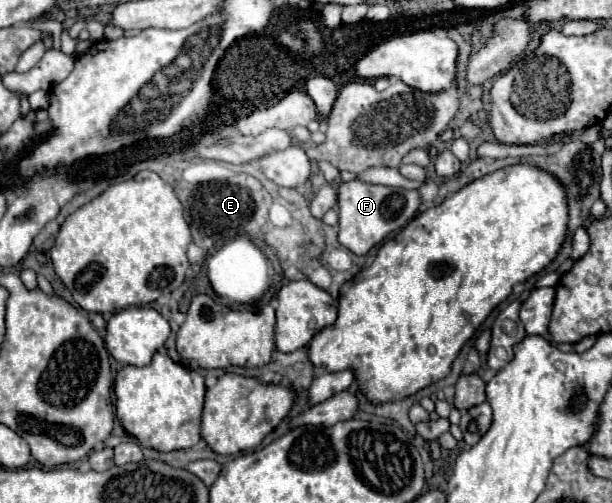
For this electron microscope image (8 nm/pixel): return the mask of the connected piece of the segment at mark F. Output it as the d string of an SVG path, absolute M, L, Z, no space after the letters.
M358 179L338 185L338 215L340 231L338 241L356 255L366 255L374 245L378 245L392 231L400 231L414 219L420 207L418 191L406 191L400 187L368 185Z

